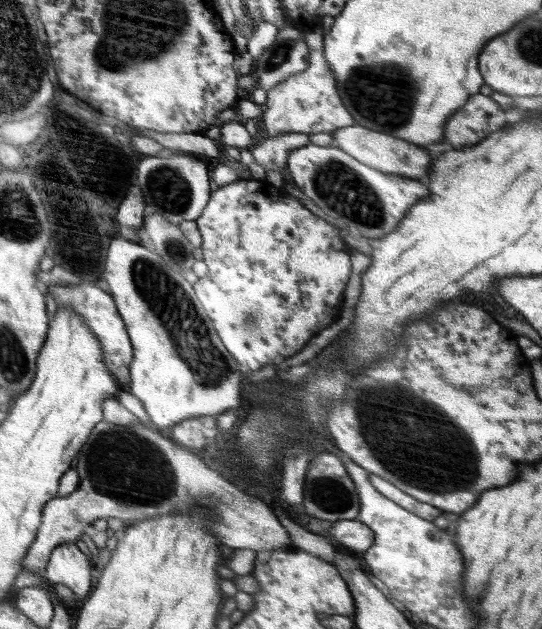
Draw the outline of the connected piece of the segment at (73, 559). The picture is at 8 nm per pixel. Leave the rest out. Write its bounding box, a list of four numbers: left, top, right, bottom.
[43,543,95,599]

